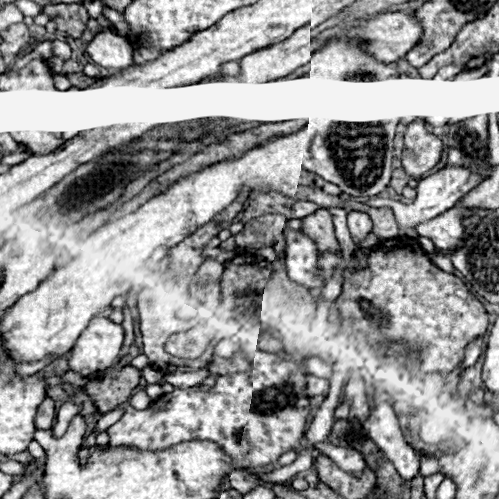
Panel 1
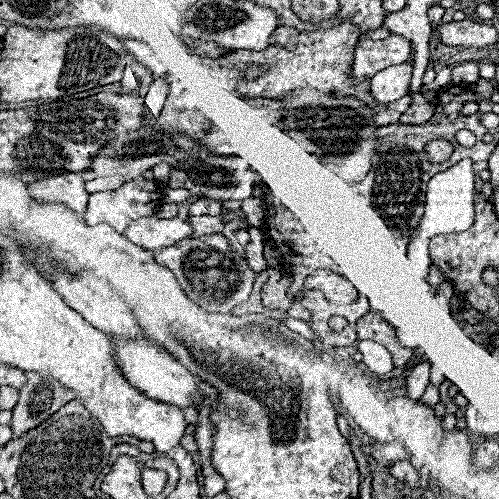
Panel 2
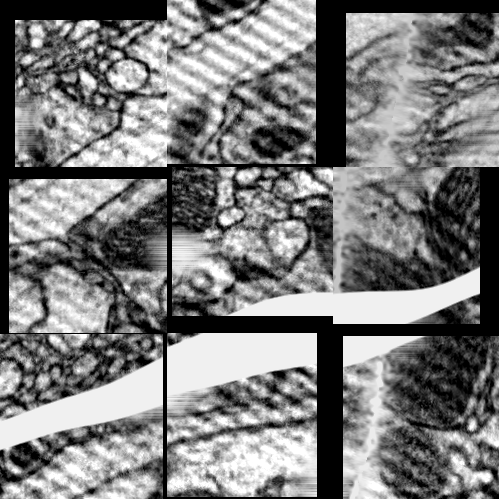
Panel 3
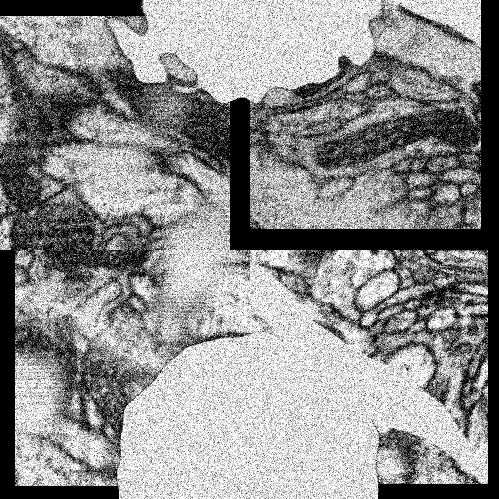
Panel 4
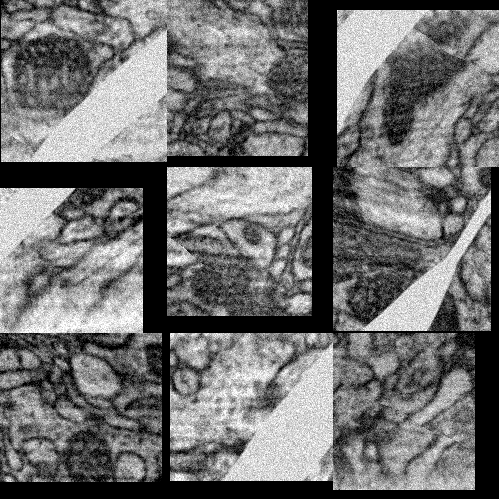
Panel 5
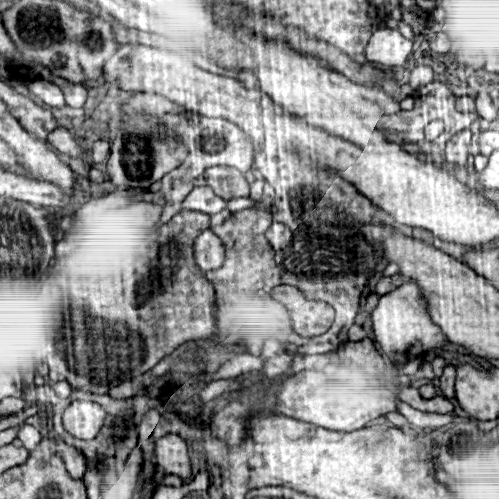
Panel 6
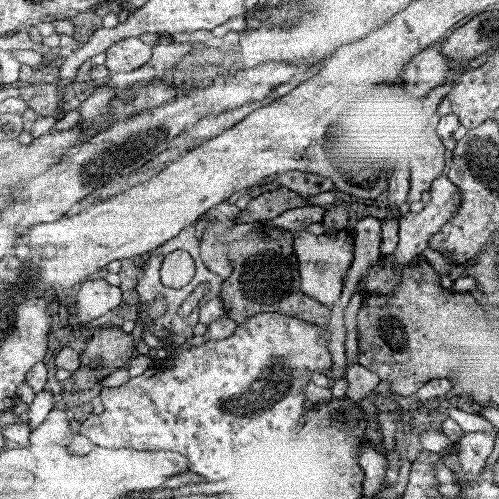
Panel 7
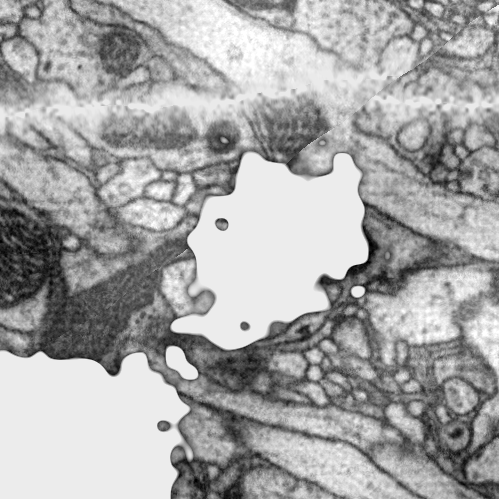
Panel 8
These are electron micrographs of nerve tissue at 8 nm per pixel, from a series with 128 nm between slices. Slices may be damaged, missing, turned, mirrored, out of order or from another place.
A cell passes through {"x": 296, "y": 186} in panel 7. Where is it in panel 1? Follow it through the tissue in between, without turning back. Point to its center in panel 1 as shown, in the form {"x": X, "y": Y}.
{"x": 259, "y": 203}

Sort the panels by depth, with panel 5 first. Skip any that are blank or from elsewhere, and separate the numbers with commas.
5, 2, 4, 8, 3, 6, 1, 7

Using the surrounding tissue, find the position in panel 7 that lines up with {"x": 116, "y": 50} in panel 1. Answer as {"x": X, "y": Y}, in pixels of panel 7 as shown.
{"x": 131, "y": 56}

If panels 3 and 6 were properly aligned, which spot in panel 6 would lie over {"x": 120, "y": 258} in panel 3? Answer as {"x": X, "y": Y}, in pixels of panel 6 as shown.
{"x": 366, "y": 268}

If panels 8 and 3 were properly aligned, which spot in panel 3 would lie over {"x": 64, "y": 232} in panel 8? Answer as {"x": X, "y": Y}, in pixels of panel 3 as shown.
{"x": 413, "y": 192}

